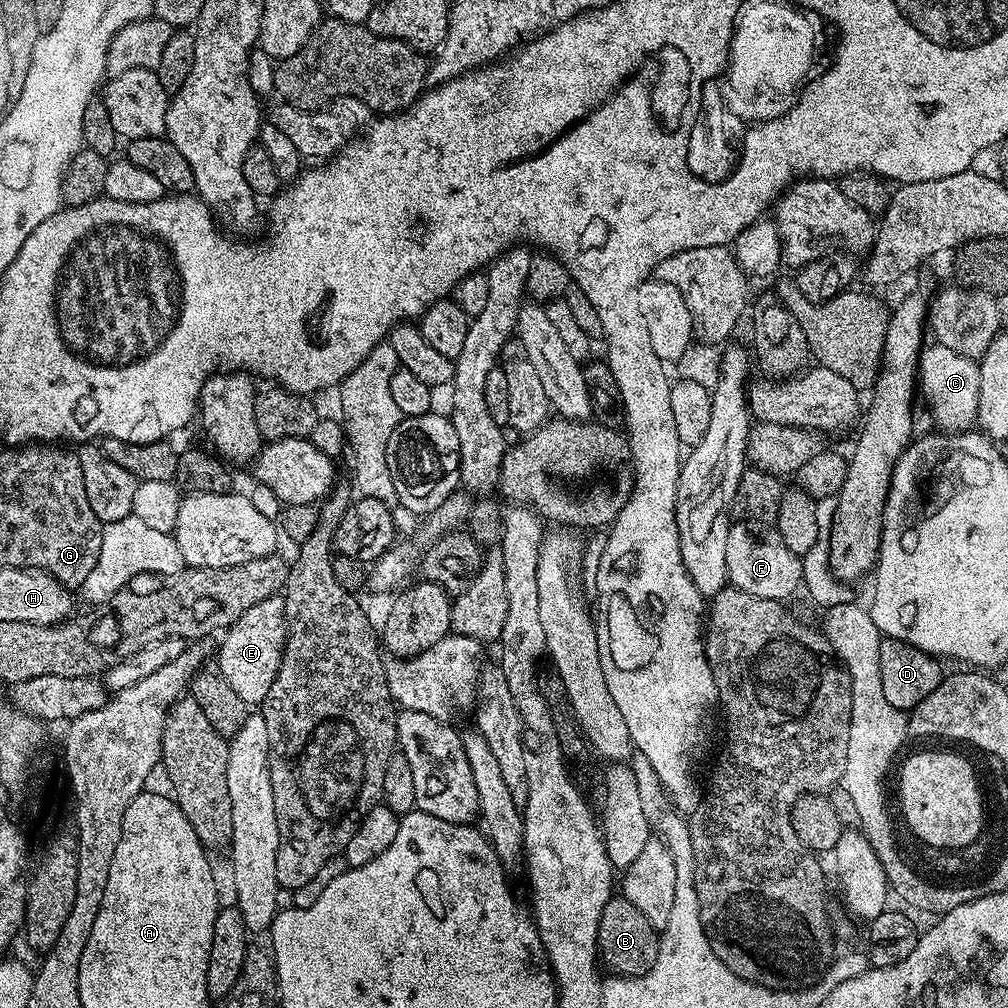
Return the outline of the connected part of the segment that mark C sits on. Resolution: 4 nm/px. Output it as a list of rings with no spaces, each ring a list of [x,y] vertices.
[[[932,342],[920,353],[918,369],[918,388],[928,399],[928,408],[932,411],[932,420],[944,434],[967,432],[977,423],[976,411],[978,386],[980,385],[980,366],[968,356],[950,350],[950,346]]]

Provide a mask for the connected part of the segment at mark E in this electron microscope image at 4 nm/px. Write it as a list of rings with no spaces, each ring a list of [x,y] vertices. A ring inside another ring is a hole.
[[[283,595],[266,598],[266,602],[258,602],[258,606],[250,606],[242,618],[238,618],[232,623],[231,628],[223,633],[224,641],[220,644],[220,665],[218,671],[226,682],[230,682],[230,690],[242,698],[250,706],[263,705],[266,694],[274,682],[274,678],[280,669],[282,654],[284,653],[284,640],[288,637],[288,619],[286,618],[286,606]]]

